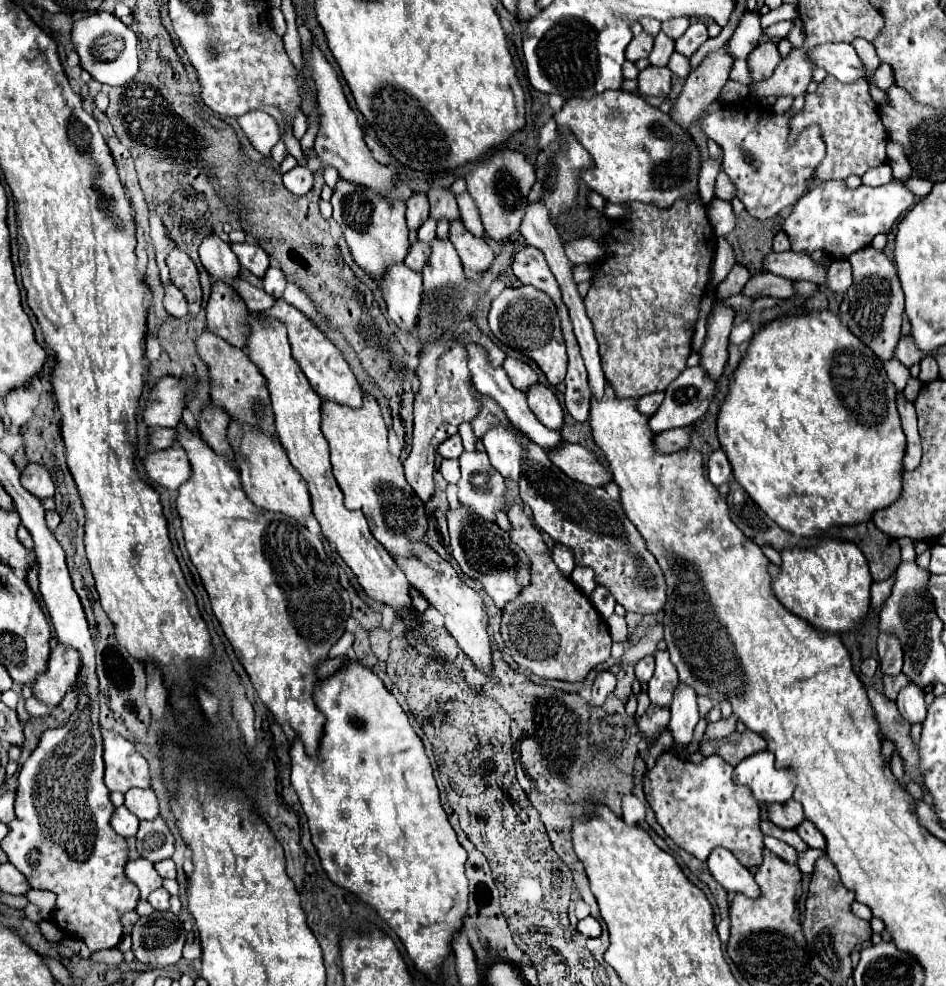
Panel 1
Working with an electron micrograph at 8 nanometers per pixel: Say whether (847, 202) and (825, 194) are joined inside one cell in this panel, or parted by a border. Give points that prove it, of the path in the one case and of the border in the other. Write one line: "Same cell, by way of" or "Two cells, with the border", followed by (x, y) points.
Same cell, by way of (847, 201)

